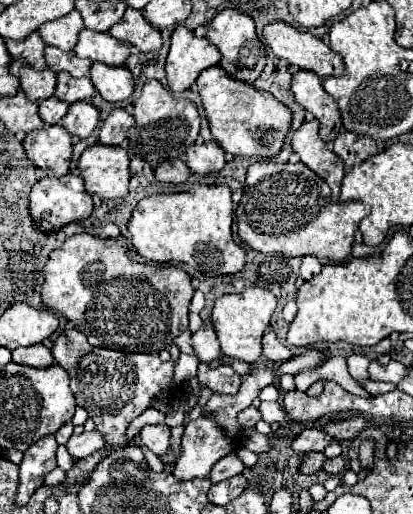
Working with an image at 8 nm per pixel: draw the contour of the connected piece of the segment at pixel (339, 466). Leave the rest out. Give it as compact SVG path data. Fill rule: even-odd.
M338 456L338 458L328 458L328 460L324 462L322 470L328 472L328 474L342 474L342 472L346 470L346 460L344 460L342 456Z

